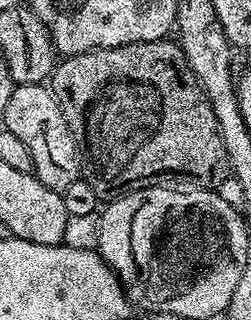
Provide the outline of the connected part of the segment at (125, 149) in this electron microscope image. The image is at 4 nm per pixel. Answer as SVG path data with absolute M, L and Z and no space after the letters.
M165 37L158 41L131 43L121 47L99 47L97 51L87 51L61 58L50 76L50 90L56 96L58 105L66 117L66 125L70 125L74 141L80 150L80 170L83 182L90 184L98 197L111 196L113 193L123 193L133 190L149 181L156 181L159 175L173 175L173 180L195 185L200 189L216 189L230 175L226 145L222 145L222 133L218 125L218 117L214 117L214 109L202 89L202 85L194 77L190 65L186 61L184 51L179 42Z

